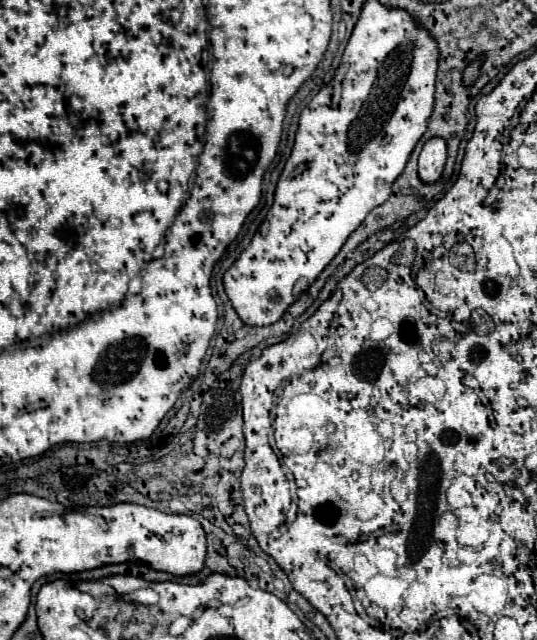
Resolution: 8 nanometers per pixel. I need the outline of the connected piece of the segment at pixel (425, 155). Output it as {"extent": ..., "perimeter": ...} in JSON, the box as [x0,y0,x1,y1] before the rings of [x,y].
{"extent":[419,137,447,183],"perimeter":[[[433,137],[423,145],[423,151],[419,155],[419,177],[425,183],[435,183],[447,161],[447,143],[441,137]]]}

